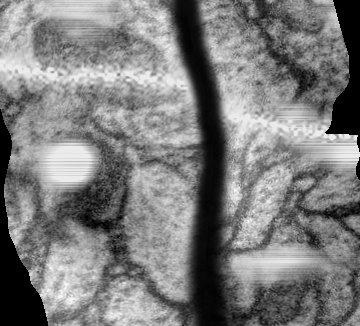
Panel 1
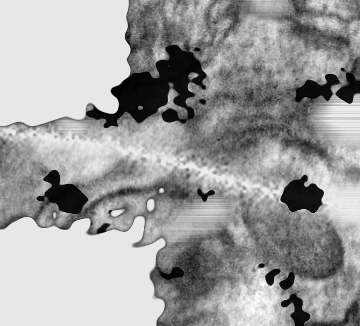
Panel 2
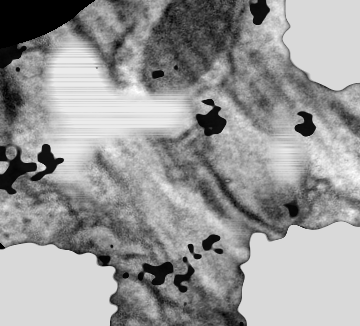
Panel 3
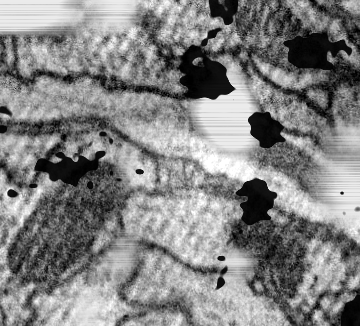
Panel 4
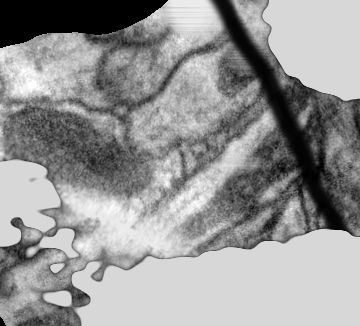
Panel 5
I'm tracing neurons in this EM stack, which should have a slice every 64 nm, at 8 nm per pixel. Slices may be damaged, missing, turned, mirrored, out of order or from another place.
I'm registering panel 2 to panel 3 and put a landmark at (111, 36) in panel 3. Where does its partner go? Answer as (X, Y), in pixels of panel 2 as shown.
(332, 154)

